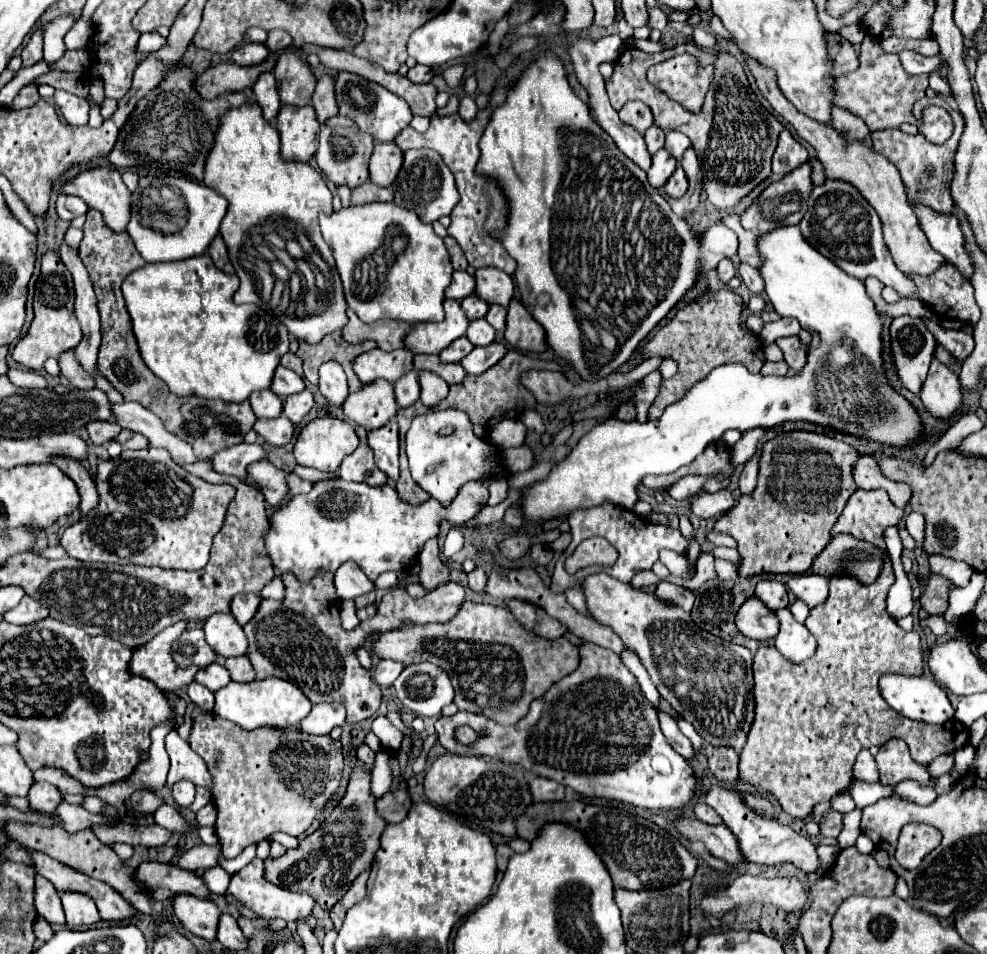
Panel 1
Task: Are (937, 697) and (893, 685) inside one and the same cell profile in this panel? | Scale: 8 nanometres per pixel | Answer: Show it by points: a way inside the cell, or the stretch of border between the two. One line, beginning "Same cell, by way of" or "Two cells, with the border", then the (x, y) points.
Same cell, by way of (915, 693)

